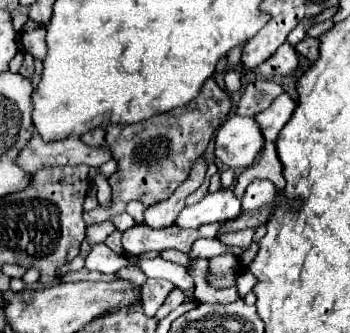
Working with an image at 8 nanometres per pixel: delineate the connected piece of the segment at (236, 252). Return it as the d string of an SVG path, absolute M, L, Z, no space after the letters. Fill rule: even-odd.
M214 237L214 239L198 239L198 241L194 241L194 247L192 247L190 257L212 259L212 257L216 257L216 255L220 255L220 253L232 253L235 257L239 257L244 252L245 249L222 245L222 243Z

